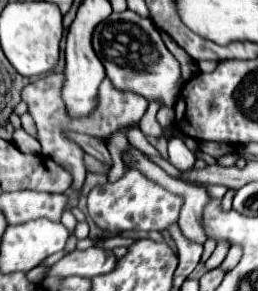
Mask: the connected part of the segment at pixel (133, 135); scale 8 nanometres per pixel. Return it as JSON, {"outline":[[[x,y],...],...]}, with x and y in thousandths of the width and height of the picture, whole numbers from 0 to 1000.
{"outline":[[[519,440],[496,450],[492,474],[500,491],[566,526],[578,536],[605,536],[605,543],[620,543],[620,522],[581,495],[554,460],[554,454],[539,440]]]}

